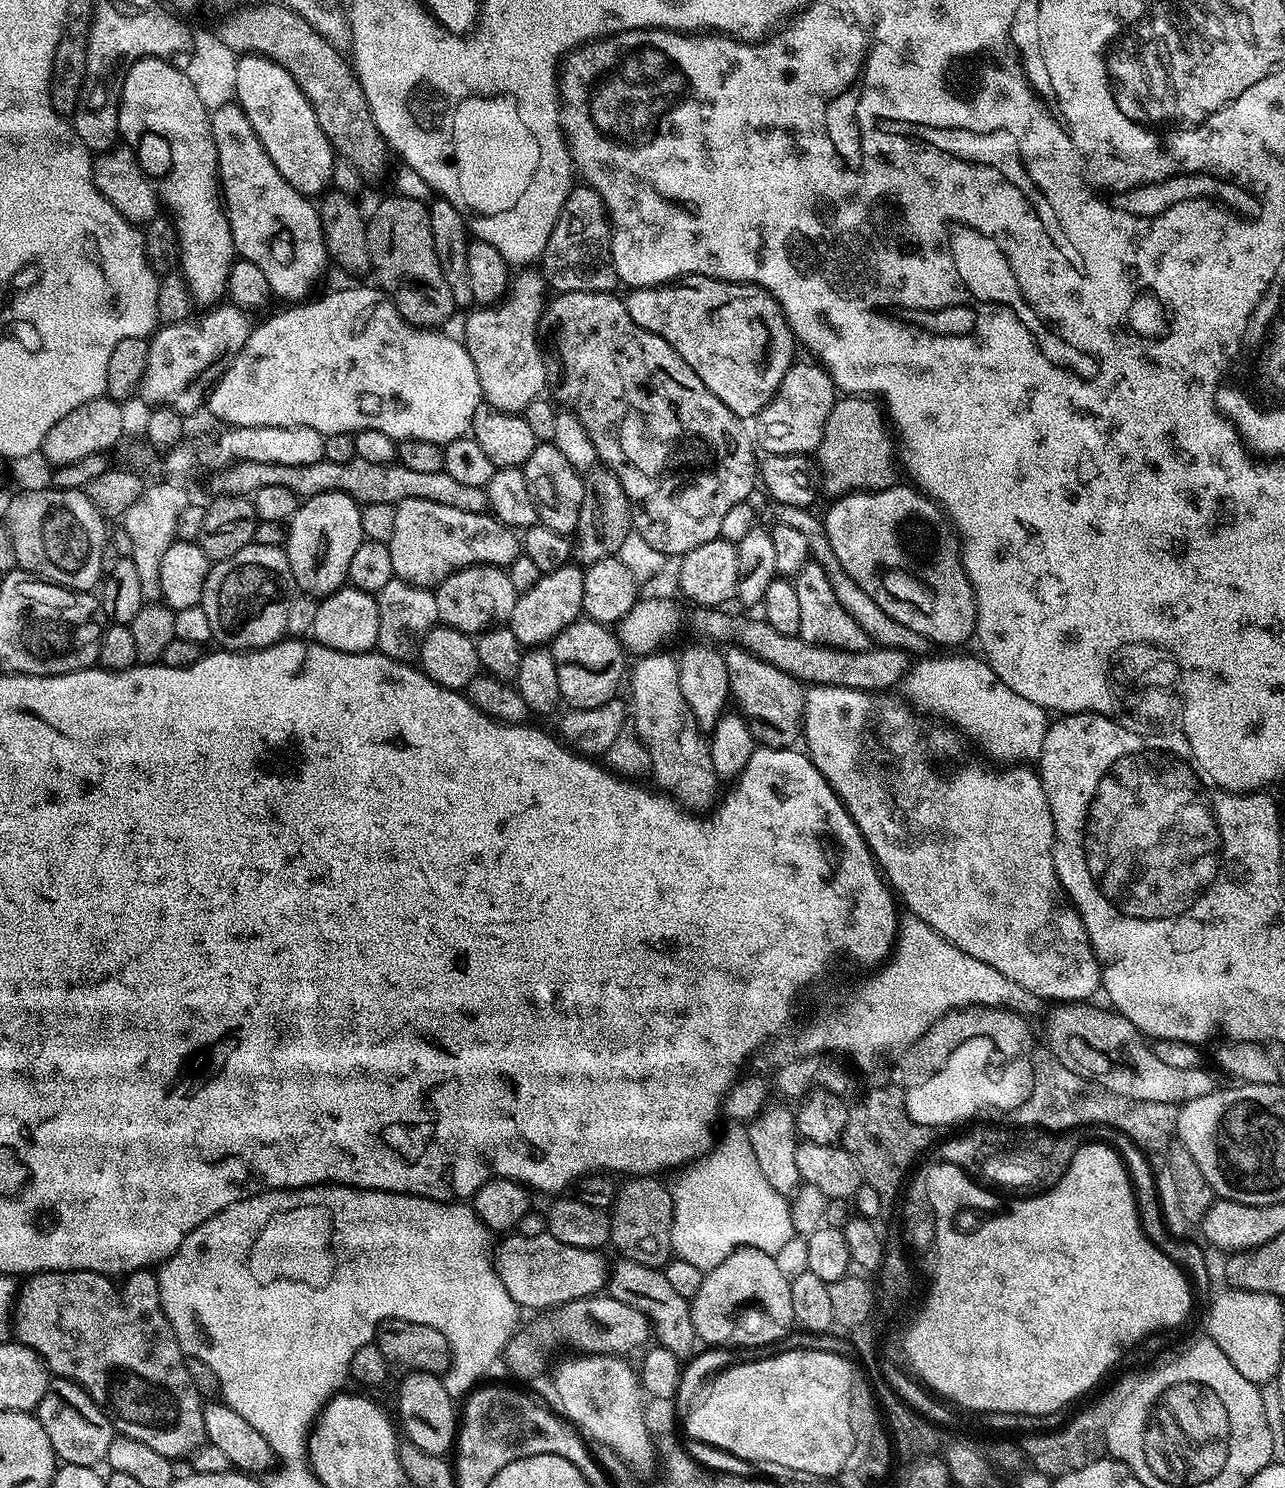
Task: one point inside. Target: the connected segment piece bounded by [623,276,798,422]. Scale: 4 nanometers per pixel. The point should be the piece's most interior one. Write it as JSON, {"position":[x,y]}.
{"position":[734,336]}

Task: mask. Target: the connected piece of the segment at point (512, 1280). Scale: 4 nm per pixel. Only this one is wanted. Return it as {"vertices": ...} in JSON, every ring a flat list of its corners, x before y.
{"vertices":[[508,1234,499,1241,498,1251,494,1256,497,1272,502,1278,502,1286,506,1286,506,1294,514,1298,514,1302,521,1309,544,1308,540,1310,551,1310,559,1308,562,1304,569,1304,575,1300,581,1300,587,1296,595,1296,607,1285,610,1275,609,1265,604,1265,599,1251,591,1248,579,1248,578,1246,566,1246,558,1242,558,1238,550,1235,542,1235,538,1238,526,1238,519,1234]]}

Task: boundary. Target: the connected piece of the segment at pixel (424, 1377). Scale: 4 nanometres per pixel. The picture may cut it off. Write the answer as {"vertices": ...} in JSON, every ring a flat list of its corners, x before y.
{"vertices":[[408,1372,396,1392,396,1408,400,1411,400,1424,404,1427,407,1443,428,1455,451,1453,458,1431,458,1408,448,1393,443,1379,435,1372]]}

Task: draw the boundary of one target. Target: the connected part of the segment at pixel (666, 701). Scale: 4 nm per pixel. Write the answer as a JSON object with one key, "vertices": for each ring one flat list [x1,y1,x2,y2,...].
{"vertices":[[653,654,639,657,636,665,630,668,630,684,632,680,632,704,630,700,630,724,633,724,634,734,646,746,652,763,651,779,656,779,655,787,661,793,675,800,679,807,692,814,704,814,717,803,716,771,714,762,710,762,709,741,701,732,698,722,694,722,694,714,690,714,690,705,682,694,682,686,678,686,680,666,675,655]]}

